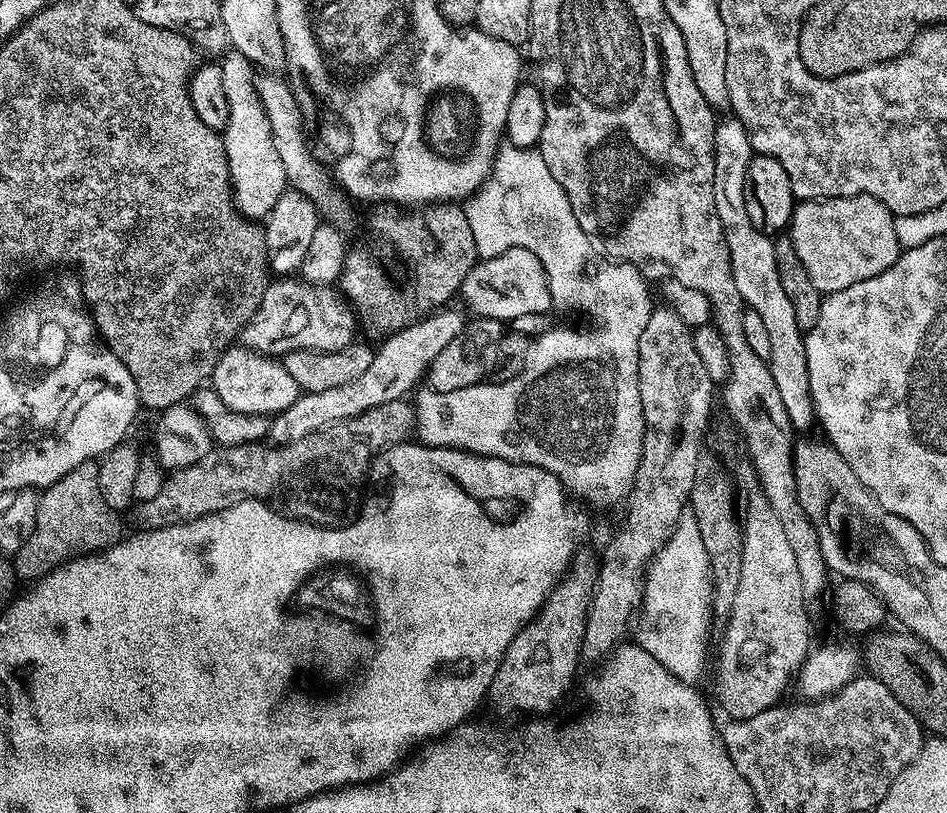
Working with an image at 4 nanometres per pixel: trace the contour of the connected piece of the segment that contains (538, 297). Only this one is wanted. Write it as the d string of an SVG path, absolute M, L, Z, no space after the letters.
M512 247L502 255L477 261L460 291L472 313L479 319L511 322L523 314L547 315L553 307L548 276L536 255L522 247Z

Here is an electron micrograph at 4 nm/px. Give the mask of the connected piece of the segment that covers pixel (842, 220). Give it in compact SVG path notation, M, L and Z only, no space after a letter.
M866 194L799 201L792 210L790 235L794 248L798 250L798 258L802 258L802 266L806 266L806 274L810 274L821 294L846 290L846 286L854 286L854 282L866 282L866 278L874 278L890 270L902 251L898 234L894 234L892 211L878 202L878 198L870 198Z

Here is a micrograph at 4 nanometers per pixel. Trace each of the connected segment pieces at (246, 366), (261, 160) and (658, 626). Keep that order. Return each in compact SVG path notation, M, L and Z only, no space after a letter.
M229 346L226 351L221 352L220 361L216 363L212 371L210 387L216 391L218 398L222 398L222 402L226 402L230 411L265 418L277 416L282 410L294 406L294 402L302 395L298 382L294 382L294 378L290 378L290 374L284 369L284 365L279 359L261 356L243 346Z
M229 50L219 61L220 85L228 103L228 125L222 130L225 156L228 159L228 179L232 186L234 207L241 217L256 222L271 216L274 202L289 187L290 170L274 150L270 120L254 85L254 71L243 52Z
M685 514L648 567L644 603L635 629L640 648L646 650L646 654L654 654L664 671L684 684L697 683L696 672L703 670L708 656L708 623L713 623L714 617L712 575L707 565L706 546L702 546L698 522L694 522L691 514Z

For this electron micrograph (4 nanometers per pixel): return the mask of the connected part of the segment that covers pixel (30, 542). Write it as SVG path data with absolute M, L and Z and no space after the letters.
M89 462L70 470L70 474L39 493L38 518L34 518L34 530L14 553L14 567L21 581L39 582L56 568L71 565L71 560L79 556L91 557L120 543L125 535L124 524L120 521L122 516L106 506L98 486L99 473L99 463Z

